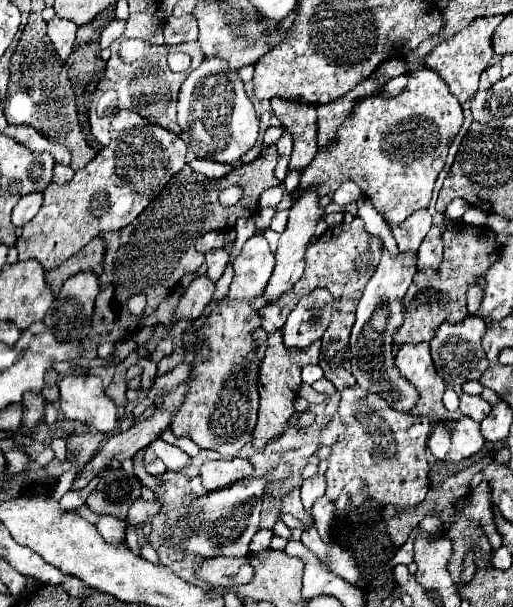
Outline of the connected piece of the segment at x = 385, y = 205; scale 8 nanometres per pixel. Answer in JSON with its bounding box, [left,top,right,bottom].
[300,68,462,224]

